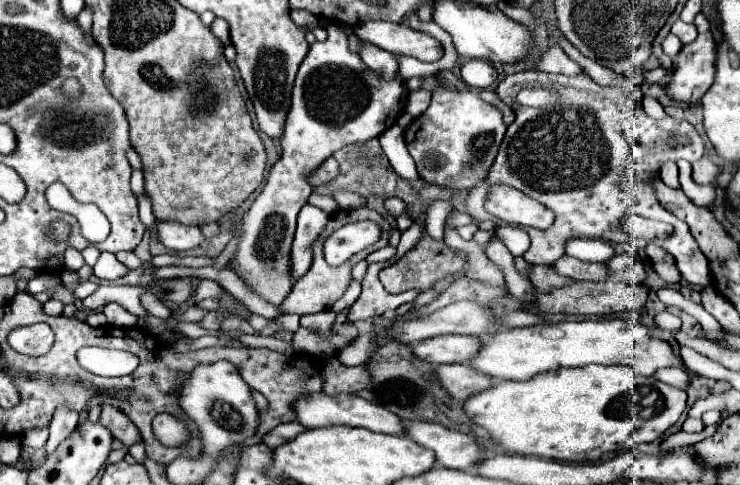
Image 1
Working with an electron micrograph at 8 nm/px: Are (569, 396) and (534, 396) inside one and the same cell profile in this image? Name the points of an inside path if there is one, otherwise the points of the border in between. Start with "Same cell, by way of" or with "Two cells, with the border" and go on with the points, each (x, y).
Same cell, by way of (542, 392)

